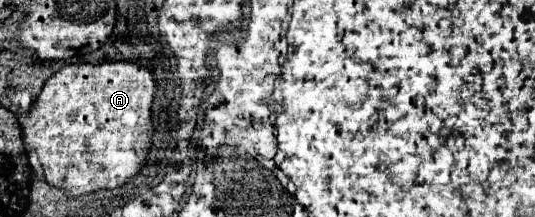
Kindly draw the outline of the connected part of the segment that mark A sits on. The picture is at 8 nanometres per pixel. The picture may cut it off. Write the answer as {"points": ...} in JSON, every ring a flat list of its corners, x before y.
{"points":[[101,63,101,65,67,65,53,73,31,109,19,117,23,127,25,149,33,149,43,165,49,185,65,189,79,197,97,189,113,189,133,177,145,163,151,145,151,101,155,95,155,79,145,67,133,63]]}

